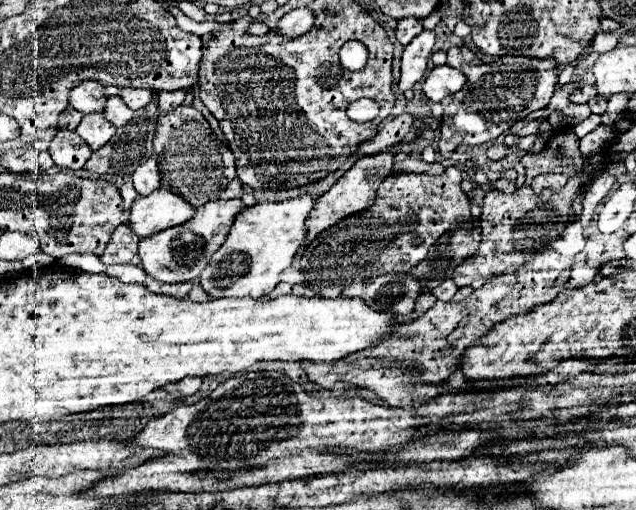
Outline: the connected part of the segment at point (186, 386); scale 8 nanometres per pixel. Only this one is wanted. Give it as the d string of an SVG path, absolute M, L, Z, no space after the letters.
M185 377L185 379L181 379L179 383L169 383L169 385L165 385L167 391L179 391L179 389L181 389L183 395L193 395L199 387L201 387L201 379L199 379L199 377Z

